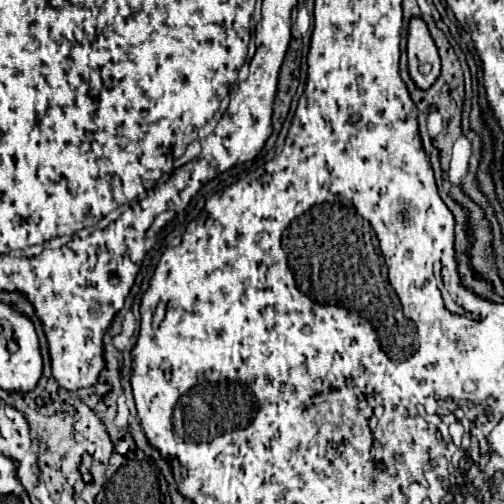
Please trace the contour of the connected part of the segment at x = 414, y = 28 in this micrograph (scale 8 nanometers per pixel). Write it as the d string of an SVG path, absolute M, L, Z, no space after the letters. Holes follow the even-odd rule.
M414 17L408 27L408 63L410 63L410 77L420 89L428 89L440 75L438 47L434 45L430 31L420 17ZM420 63L430 63L432 69L426 75L422 75L418 71Z

